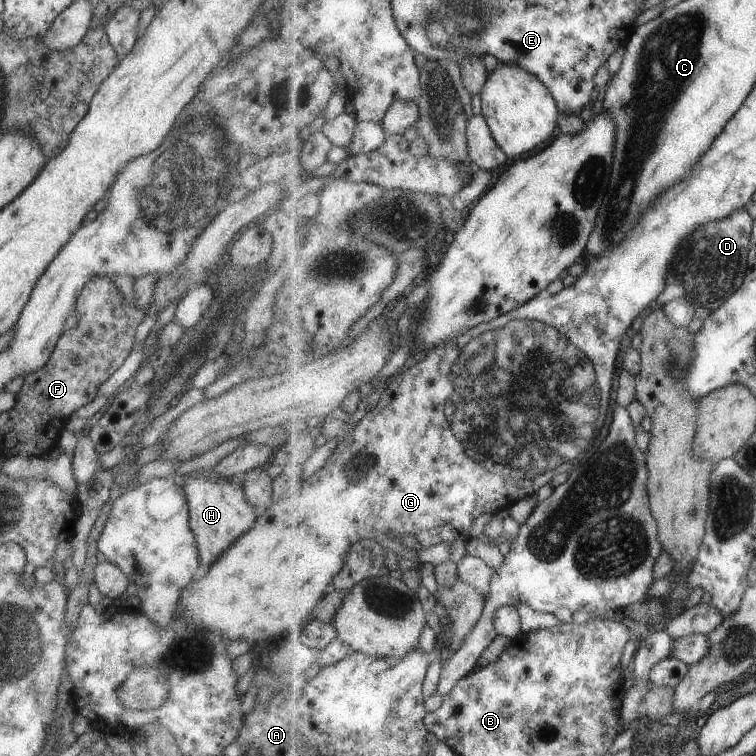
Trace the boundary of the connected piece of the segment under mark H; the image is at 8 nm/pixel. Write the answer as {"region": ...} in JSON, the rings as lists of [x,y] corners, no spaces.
{"region":[[[198,469],[181,482],[188,506],[188,525],[193,533],[202,568],[207,568],[231,543],[253,526],[258,512],[245,500],[242,483],[220,477],[213,470]]]}

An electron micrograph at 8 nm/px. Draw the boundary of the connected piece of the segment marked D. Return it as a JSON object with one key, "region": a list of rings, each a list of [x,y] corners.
{"region":[[[743,208],[717,222],[699,226],[681,242],[673,266],[667,272],[667,288],[659,294],[658,303],[666,305],[675,299],[685,299],[696,308],[707,308],[710,312],[721,308],[745,282],[754,225],[751,214]]]}

